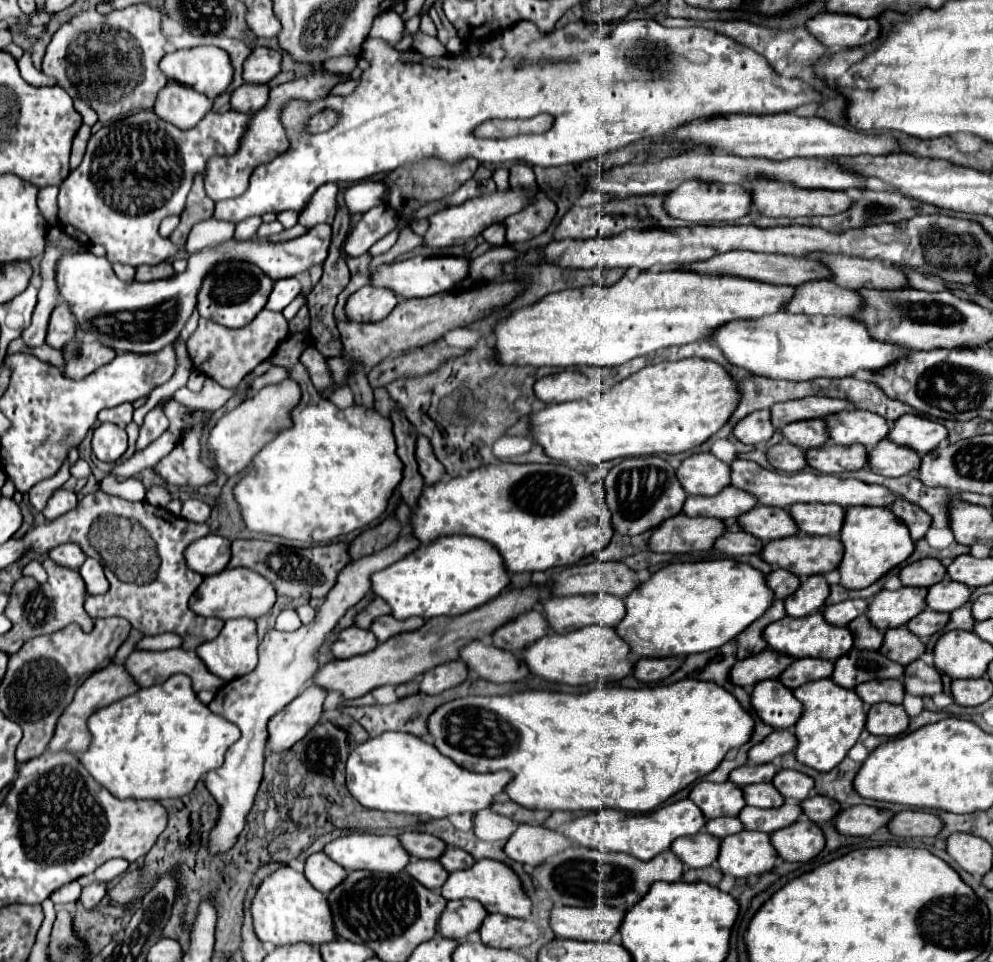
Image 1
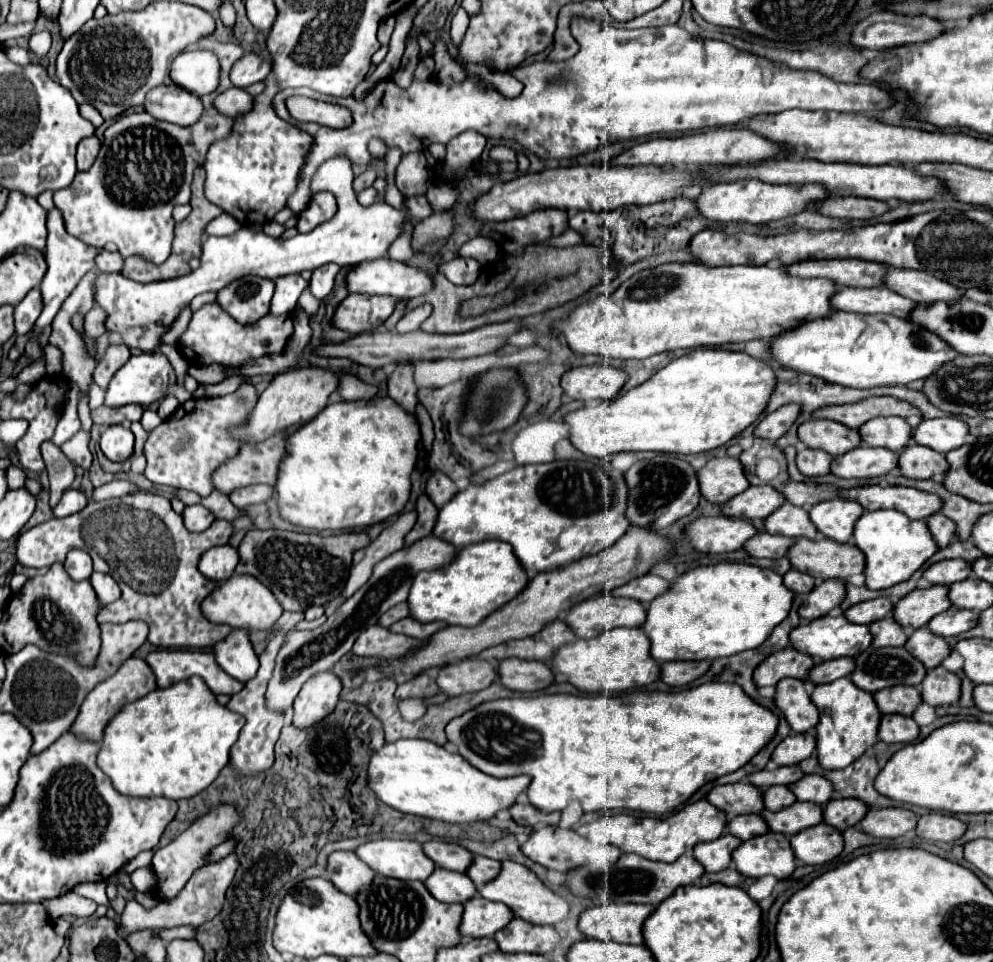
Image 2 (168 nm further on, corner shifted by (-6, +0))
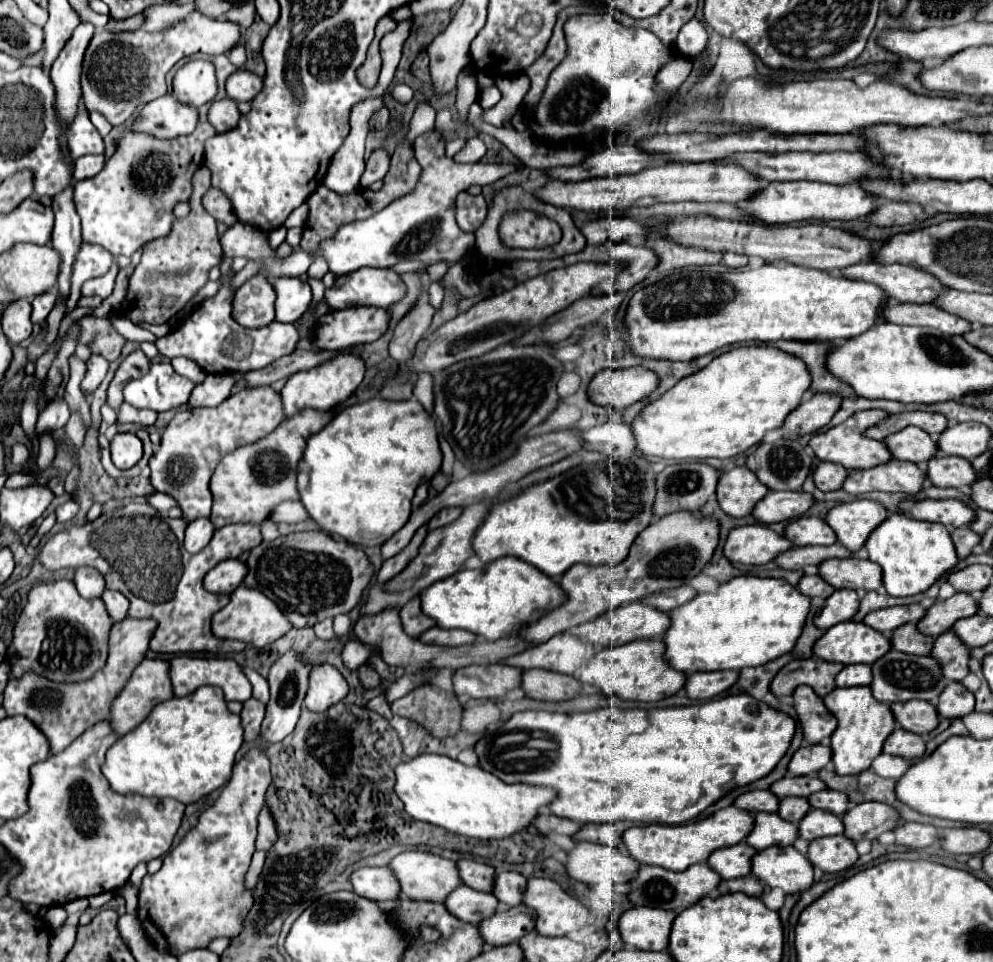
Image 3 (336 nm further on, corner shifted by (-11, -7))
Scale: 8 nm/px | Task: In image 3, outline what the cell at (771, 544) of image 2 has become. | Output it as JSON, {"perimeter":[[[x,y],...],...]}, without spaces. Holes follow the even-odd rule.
{"perimeter":[[[835,543],[831,547],[791,547],[773,561],[781,569],[803,569],[805,565],[819,565],[821,561],[831,557],[851,557],[851,555],[853,553],[849,553],[841,543]]]}

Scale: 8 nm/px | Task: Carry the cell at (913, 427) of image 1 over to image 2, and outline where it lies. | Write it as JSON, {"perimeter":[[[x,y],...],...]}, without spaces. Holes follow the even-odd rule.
{"perimeter":[[[956,416],[922,420],[922,424],[914,430],[914,440],[918,444],[928,446],[942,454],[962,446],[966,442],[966,436],[968,436],[968,424]]]}

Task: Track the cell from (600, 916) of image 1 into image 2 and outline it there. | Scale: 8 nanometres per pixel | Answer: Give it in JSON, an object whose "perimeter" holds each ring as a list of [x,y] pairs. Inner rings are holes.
{"perimeter":[[[608,902],[582,912],[580,930],[586,938],[612,940],[622,944],[644,944],[642,926],[654,912],[650,904],[616,904]]]}

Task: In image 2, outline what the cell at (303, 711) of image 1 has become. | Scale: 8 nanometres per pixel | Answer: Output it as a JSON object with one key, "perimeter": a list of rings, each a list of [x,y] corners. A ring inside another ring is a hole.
{"perimeter":[[[330,670],[310,678],[294,700],[294,726],[308,728],[328,716],[340,698],[340,690],[342,682]]]}

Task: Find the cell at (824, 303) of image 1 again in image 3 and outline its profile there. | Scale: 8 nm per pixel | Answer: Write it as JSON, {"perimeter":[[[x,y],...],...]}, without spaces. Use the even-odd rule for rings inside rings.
{"perimeter":[[[887,303],[883,307],[883,319],[895,325],[919,325],[933,327],[947,335],[963,335],[971,329],[967,321],[955,317],[935,305],[917,305],[917,303]]]}

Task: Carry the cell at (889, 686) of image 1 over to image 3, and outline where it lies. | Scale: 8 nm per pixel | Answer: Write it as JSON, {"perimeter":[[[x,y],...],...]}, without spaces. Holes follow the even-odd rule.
{"perimeter":[[[913,699],[913,701],[889,705],[889,707],[893,711],[895,721],[911,733],[921,735],[921,733],[933,731],[939,723],[939,715],[937,715],[935,705],[931,705],[927,701],[921,701],[921,699]]]}

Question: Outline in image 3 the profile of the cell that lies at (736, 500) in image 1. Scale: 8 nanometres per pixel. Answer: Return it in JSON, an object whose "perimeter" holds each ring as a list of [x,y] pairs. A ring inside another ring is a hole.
{"perimeter":[[[769,491],[753,509],[753,517],[759,523],[779,523],[801,517],[813,505],[809,493],[799,491]]]}

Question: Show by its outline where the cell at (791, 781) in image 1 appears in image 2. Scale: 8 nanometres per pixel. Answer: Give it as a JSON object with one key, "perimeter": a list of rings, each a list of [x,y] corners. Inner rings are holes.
{"perimeter":[[[804,776],[802,782],[796,782],[790,786],[790,790],[796,794],[798,800],[814,802],[814,804],[826,804],[834,796],[834,786],[824,776]]]}

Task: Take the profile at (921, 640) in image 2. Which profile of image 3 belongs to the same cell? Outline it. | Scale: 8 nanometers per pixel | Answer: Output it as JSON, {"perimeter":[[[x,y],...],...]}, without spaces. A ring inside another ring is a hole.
{"perimeter":[[[951,631],[935,639],[931,657],[941,665],[949,681],[961,681],[969,673],[969,649]]]}

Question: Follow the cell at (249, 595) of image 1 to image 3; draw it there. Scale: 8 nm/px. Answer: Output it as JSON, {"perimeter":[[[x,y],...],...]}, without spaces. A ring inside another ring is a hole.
{"perimeter":[[[239,585],[231,593],[231,601],[213,615],[213,633],[221,639],[239,639],[243,643],[249,643],[253,647],[265,647],[279,637],[283,637],[291,629],[289,619],[257,589],[249,589],[245,585]]]}

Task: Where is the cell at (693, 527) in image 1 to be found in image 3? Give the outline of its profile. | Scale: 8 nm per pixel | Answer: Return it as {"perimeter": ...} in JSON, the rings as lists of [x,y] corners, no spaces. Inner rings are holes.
{"perimeter":[[[745,525],[729,531],[723,555],[731,563],[763,565],[787,549],[791,549],[791,543],[767,525]]]}

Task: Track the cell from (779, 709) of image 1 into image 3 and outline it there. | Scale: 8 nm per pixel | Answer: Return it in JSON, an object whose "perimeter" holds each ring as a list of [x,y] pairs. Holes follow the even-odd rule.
{"perimeter":[[[805,685],[797,687],[793,693],[793,707],[807,743],[821,743],[837,729],[837,719],[825,709],[823,699],[817,697],[813,689]]]}

